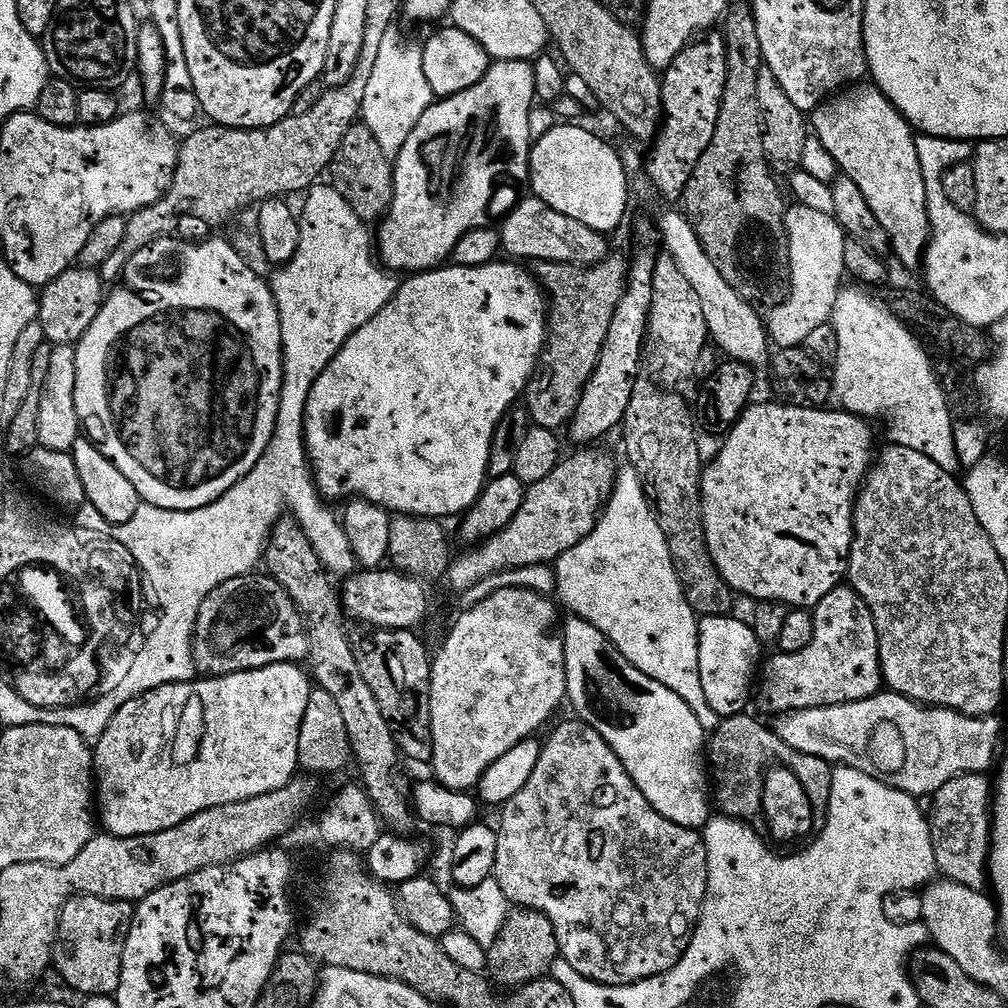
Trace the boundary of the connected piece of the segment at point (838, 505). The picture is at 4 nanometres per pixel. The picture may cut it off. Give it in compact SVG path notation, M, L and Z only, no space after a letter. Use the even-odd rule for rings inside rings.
M753 402L744 409L744 412L740 416L740 421L734 425L732 431L727 433L723 437L724 445L720 448L720 453L712 460L712 465L703 469L700 478L700 503L702 505L702 511L704 514L704 537L708 543L708 552L714 558L716 563L716 569L722 574L724 579L730 587L732 587L733 593L739 594L740 592L744 596L749 596L752 602L771 602L774 604L786 604L789 609L793 608L807 608L809 610L815 609L818 602L822 602L822 598L826 598L826 594L830 594L830 590L841 587L842 581L845 579L848 570L848 555L852 549L852 515L856 509L856 498L860 494L860 486L864 482L865 476L868 475L873 463L874 452L872 456L872 428L867 419L859 416L852 415L851 412L843 410L835 410L836 412L828 412L832 410L825 410L820 406L803 406L799 408L796 404L759 404L759 402Z

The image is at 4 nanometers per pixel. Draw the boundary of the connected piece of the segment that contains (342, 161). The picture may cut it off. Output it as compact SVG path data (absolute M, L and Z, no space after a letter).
M357 122L350 130L346 130L346 138L342 138L338 154L334 154L330 183L338 190L338 194L342 194L342 198L346 198L346 202L350 202L350 210L354 210L354 214L358 214L360 220L376 222L392 205L393 167L393 161L386 154L386 150L378 146L378 138L370 134L370 130L363 122Z

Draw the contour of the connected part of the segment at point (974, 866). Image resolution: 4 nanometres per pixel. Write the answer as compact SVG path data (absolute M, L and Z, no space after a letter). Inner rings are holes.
M984 774L974 776L959 776L946 786L942 786L931 797L932 812L930 808L930 827L932 830L932 845L936 859L936 871L945 880L953 880L967 888L983 889L986 884L988 870L988 857L992 843L992 813L990 811L990 797L994 788L989 777Z

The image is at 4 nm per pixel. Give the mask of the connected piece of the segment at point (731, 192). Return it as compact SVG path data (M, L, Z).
M733 3L723 21L722 31L726 42L726 86L722 94L722 110L718 114L718 130L714 139L706 146L706 154L698 158L694 174L682 197L682 211L692 223L692 229L704 247L704 253L718 266L718 274L738 290L738 294L757 310L771 310L784 304L792 289L792 271L788 253L787 226L785 224L786 203L780 193L777 173L772 171L764 157L762 134L758 110L758 74L764 67L762 42L758 42L758 26L752 13L751 3Z

